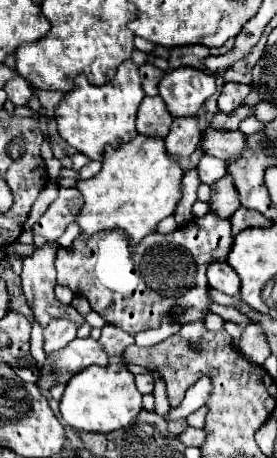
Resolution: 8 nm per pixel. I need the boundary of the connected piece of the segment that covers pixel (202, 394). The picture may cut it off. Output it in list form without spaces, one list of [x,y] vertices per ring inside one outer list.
[[[200,377],[188,391],[184,401],[178,407],[170,409],[170,419],[180,419],[180,417],[188,417],[190,413],[198,411],[210,397],[210,389],[212,389],[212,381],[210,377]]]

